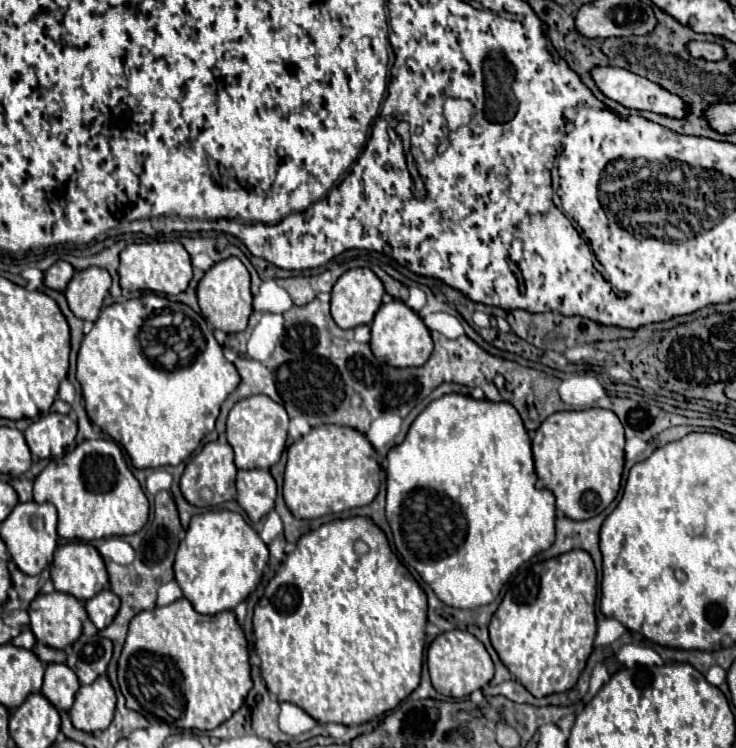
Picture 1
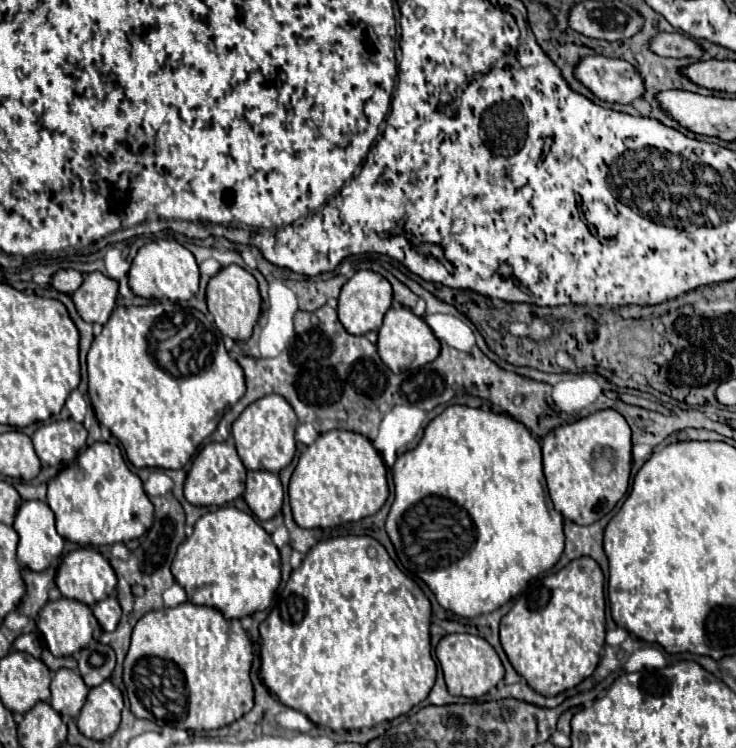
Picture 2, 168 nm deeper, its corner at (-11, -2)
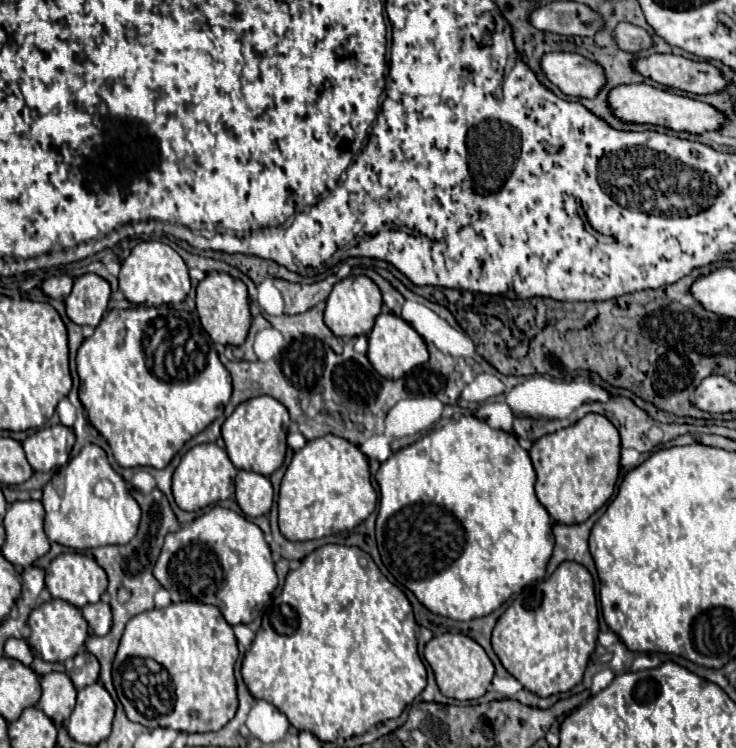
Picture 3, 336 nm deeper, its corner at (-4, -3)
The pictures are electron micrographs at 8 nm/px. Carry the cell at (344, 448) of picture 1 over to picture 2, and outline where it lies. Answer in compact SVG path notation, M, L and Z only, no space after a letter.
M301 423L297 427L297 441L309 445L301 453L289 483L289 501L299 527L335 527L375 515L383 507L389 497L387 471L381 455L367 437L341 429L319 435L311 423Z

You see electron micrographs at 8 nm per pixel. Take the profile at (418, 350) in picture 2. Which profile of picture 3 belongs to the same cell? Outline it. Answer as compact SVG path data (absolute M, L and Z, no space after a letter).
M382 312L376 318L372 332L368 334L366 356L378 374L382 374L388 380L398 380L406 372L410 372L414 366L424 364L428 360L428 350L426 350L424 340L420 340L420 336L416 336L416 332L412 332L412 328L408 328L408 324L400 320L400 316L392 316L392 312L386 312L386 314Z

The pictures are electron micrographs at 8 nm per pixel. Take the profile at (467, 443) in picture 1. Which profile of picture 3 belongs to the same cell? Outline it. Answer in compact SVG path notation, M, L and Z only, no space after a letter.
M472 414L450 418L448 422L444 422L436 430L430 430L426 436L422 436L414 444L394 452L380 466L380 470L376 474L376 482L380 486L380 510L378 510L378 518L376 518L376 542L378 542L382 562L388 568L388 572L396 578L396 582L402 584L404 588L408 588L410 592L414 592L414 596L420 600L420 604L424 604L430 612L446 616L450 620L482 618L482 616L488 616L490 612L494 612L496 608L500 608L506 600L510 600L514 594L518 594L528 584L544 578L546 564L548 564L548 560L552 556L552 548L554 548L552 520L550 520L550 514L546 512L546 508L536 498L536 492L534 492L536 472L532 468L530 456L524 448L520 448L518 440L512 434L508 434L504 430L494 430L486 422L478 420Z

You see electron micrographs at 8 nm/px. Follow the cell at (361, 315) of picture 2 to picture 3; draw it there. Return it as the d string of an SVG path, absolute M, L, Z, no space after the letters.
M348 276L332 288L332 292L326 300L324 324L338 338L356 338L360 334L370 334L374 320L380 314L380 308L382 308L382 296L380 296L380 290L376 288L376 284L372 284L372 280L368 280L368 276Z

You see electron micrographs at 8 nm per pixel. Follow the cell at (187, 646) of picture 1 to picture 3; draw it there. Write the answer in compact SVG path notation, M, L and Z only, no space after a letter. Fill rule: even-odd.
M178 602L166 606L164 610L154 608L142 612L126 624L112 666L114 688L118 700L126 710L126 716L132 722L144 724L148 728L166 726L180 732L214 732L220 730L224 724L228 724L238 708L236 680L234 680L236 658L238 658L236 636L232 632L232 626L222 618L216 606L198 602ZM146 658L152 658L162 666L160 674L150 674L146 670L140 672L140 664L144 664Z

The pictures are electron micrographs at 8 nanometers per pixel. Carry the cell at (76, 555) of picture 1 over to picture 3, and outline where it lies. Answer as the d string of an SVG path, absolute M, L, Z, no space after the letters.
M60 554L46 568L46 588L52 598L70 602L76 608L96 604L108 586L106 572L92 556Z

